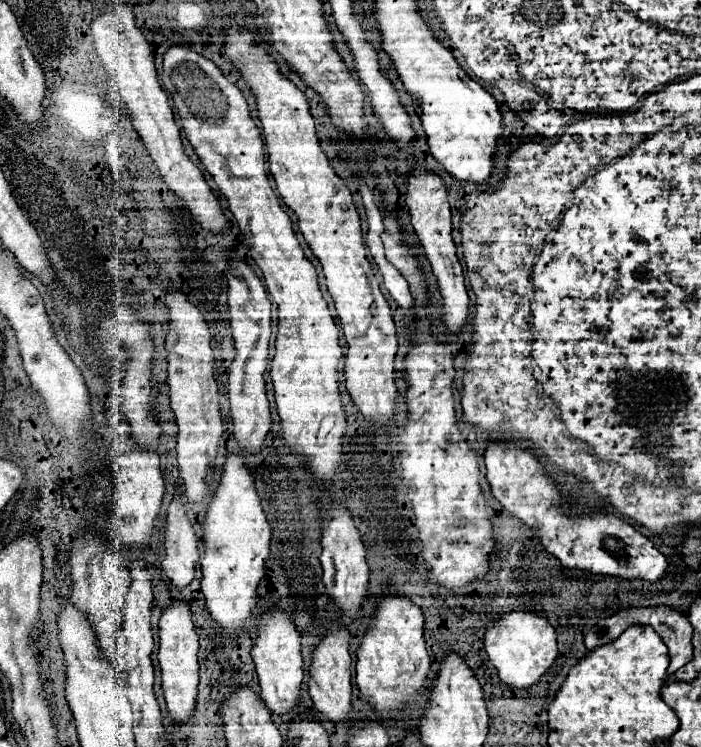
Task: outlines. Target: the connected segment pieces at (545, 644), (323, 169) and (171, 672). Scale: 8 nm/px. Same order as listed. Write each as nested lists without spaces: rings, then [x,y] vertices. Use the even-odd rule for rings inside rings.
[[[508,611],[500,619],[486,623],[484,647],[500,673],[500,679],[510,683],[516,689],[528,689],[548,671],[554,663],[556,651],[556,631],[554,627],[540,615],[532,611]]]
[[[232,27],[226,33],[224,51],[256,95],[272,177],[284,205],[296,213],[298,229],[322,265],[326,287],[334,299],[336,317],[348,343],[344,363],[346,389],[364,417],[380,427],[394,417],[394,403],[398,397],[394,385],[394,359],[398,341],[392,311],[380,293],[378,279],[366,259],[360,217],[352,203],[352,195],[344,181],[332,171],[320,147],[314,117],[310,115],[304,93],[278,73],[278,67],[264,45],[254,43],[248,31],[236,31]]]
[[[172,601],[160,621],[160,651],[158,661],[162,669],[162,689],[168,705],[168,713],[174,721],[186,721],[194,715],[196,697],[198,697],[198,635],[192,623],[192,613],[188,603]]]

